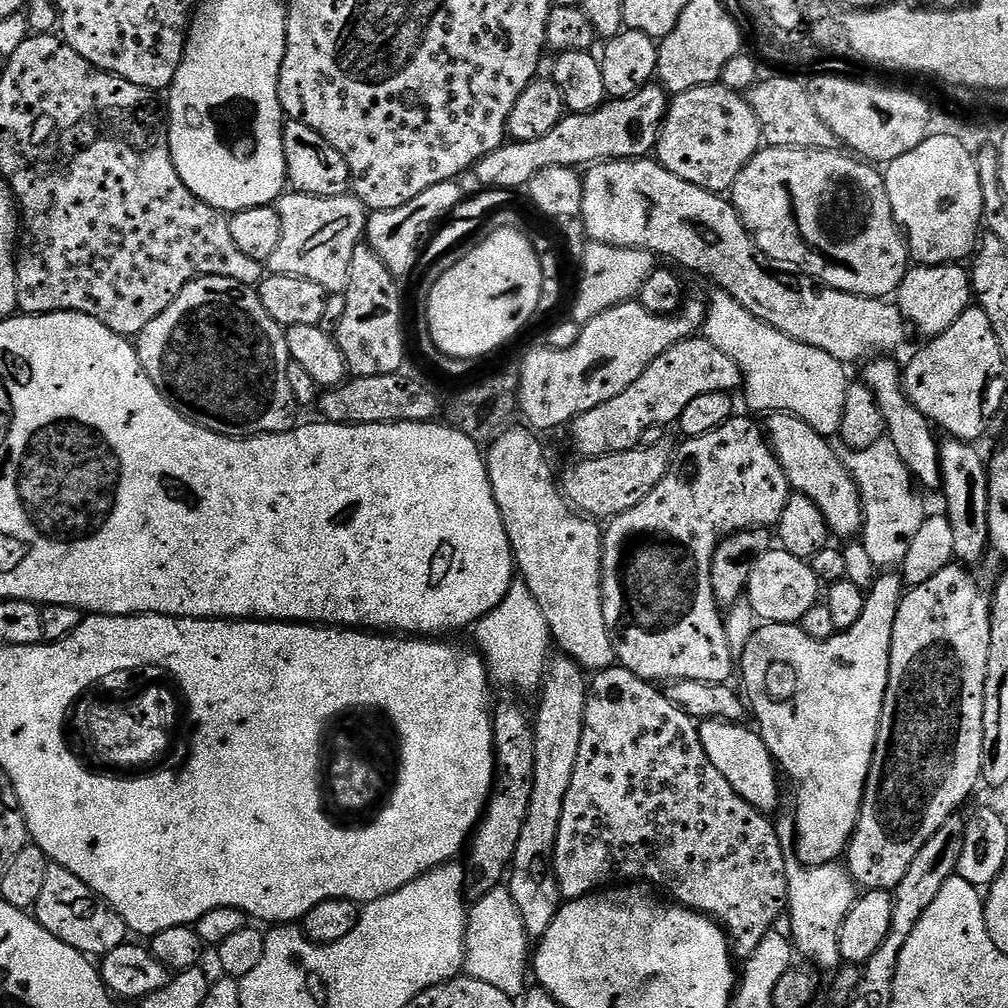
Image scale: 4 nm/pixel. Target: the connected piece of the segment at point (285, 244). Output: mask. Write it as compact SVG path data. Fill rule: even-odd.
M289 191L276 201L274 207L282 218L282 238L278 238L278 250L274 250L272 257L266 261L267 271L274 276L286 274L294 278L310 278L310 282L318 282L318 286L325 288L329 294L343 293L348 287L354 250L362 243L366 232L366 209L361 200L352 194L322 198Z

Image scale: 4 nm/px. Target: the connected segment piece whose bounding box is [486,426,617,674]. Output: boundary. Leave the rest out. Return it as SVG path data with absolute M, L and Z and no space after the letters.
M513 426L491 444L486 452L488 477L506 526L508 541L512 547L512 558L516 562L519 579L530 586L530 594L538 598L542 614L546 614L548 628L552 632L555 647L563 655L576 661L581 668L595 674L611 668L617 663L612 645L612 634L602 614L604 601L604 579L602 578L602 550L604 534L595 519L573 510L564 499L557 473L552 473L552 464L544 457L541 437L527 427Z

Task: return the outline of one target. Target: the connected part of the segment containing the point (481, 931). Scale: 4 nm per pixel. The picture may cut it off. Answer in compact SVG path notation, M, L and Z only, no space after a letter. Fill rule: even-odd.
M506 886L495 888L473 903L469 909L465 944L465 975L497 986L514 998L519 997L526 988L527 950L529 953L530 938L522 924L518 906Z

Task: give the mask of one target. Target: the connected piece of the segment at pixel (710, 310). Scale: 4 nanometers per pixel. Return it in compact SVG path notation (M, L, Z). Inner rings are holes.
M719 290L713 293L706 300L702 332L711 344L722 350L722 354L738 362L740 373L744 375L742 393L749 406L763 414L786 412L814 426L818 434L835 437L840 431L846 390L850 383L850 377L844 373L847 372L845 365L830 358L826 350L806 346L774 330L774 326L762 323L730 294Z

